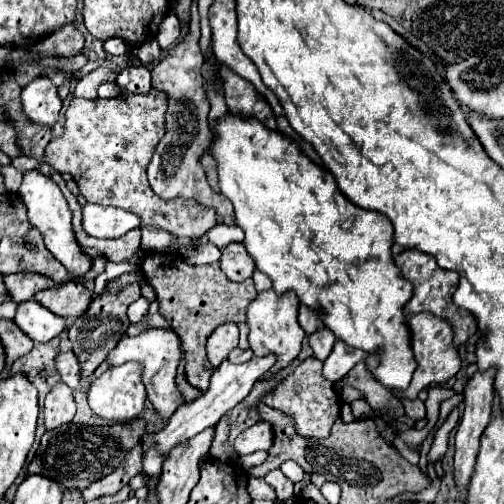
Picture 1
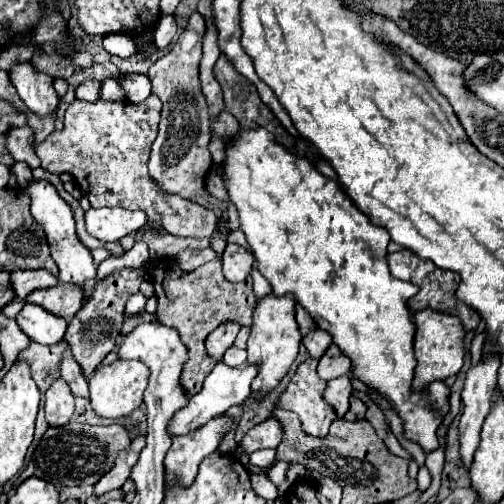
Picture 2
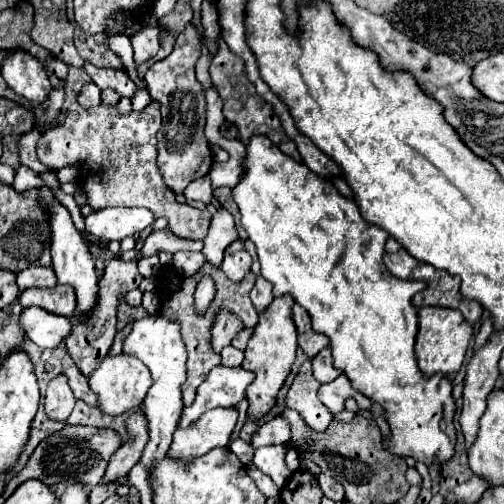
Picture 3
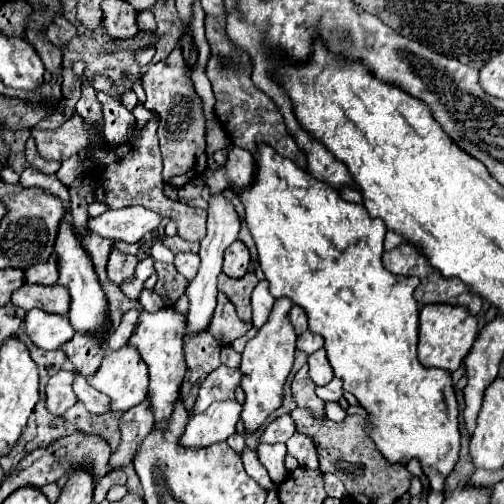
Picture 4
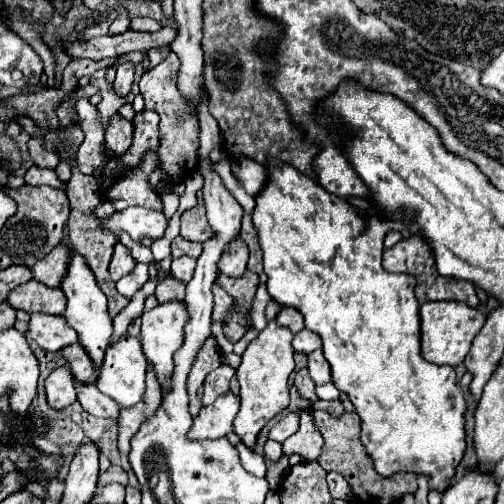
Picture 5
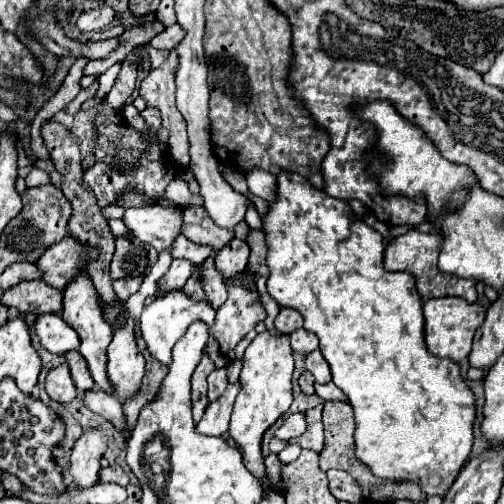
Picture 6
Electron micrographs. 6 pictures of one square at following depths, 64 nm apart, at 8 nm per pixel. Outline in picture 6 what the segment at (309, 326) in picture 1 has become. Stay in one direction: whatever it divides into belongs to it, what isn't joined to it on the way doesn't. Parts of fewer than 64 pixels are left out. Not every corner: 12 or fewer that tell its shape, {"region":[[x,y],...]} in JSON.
{"region":[[280,308],[274,328],[292,334],[302,328],[302,316],[294,308]]}

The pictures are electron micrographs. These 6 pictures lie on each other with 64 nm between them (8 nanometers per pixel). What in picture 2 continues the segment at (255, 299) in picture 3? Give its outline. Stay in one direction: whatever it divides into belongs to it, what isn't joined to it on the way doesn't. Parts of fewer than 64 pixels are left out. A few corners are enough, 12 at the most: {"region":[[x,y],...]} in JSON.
{"region":[[256,268],[252,270],[256,300],[272,292],[270,282]]}

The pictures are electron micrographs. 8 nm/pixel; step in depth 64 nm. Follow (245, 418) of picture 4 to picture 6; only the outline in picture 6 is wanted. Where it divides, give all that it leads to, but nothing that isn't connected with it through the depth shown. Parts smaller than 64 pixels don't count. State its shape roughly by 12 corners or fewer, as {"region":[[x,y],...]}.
{"region":[[262,332],[246,348],[228,434],[272,490],[264,432],[292,404],[292,346]]}

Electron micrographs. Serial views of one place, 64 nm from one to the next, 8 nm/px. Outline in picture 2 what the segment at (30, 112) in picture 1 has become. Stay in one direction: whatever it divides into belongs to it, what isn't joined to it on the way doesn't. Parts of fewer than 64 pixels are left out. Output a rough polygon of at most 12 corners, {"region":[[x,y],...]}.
{"region":[[30,62],[14,64],[10,82],[24,104],[52,114],[52,78]]}

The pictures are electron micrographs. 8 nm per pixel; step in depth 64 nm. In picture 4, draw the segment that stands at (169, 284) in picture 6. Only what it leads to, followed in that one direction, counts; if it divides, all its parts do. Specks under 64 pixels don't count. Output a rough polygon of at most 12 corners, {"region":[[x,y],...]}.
{"region":[[178,254],[174,266],[186,280],[198,272],[198,254]]}

